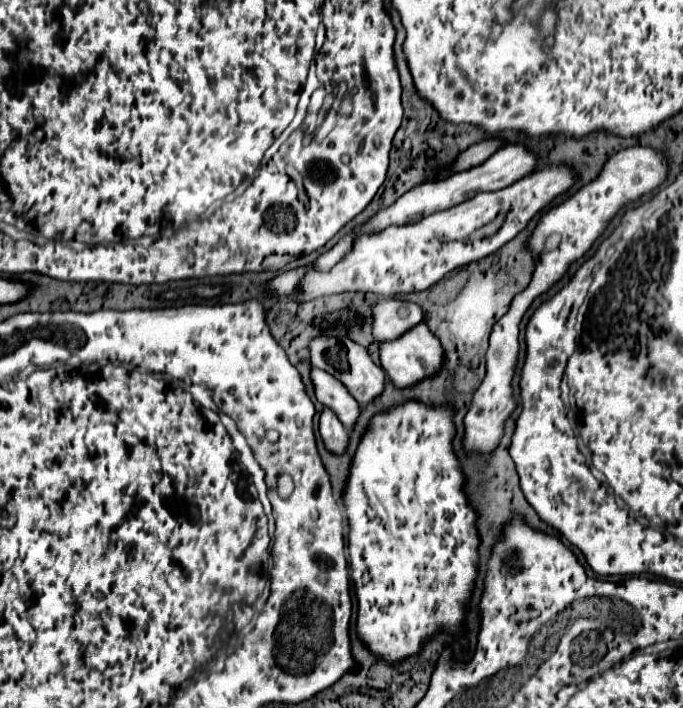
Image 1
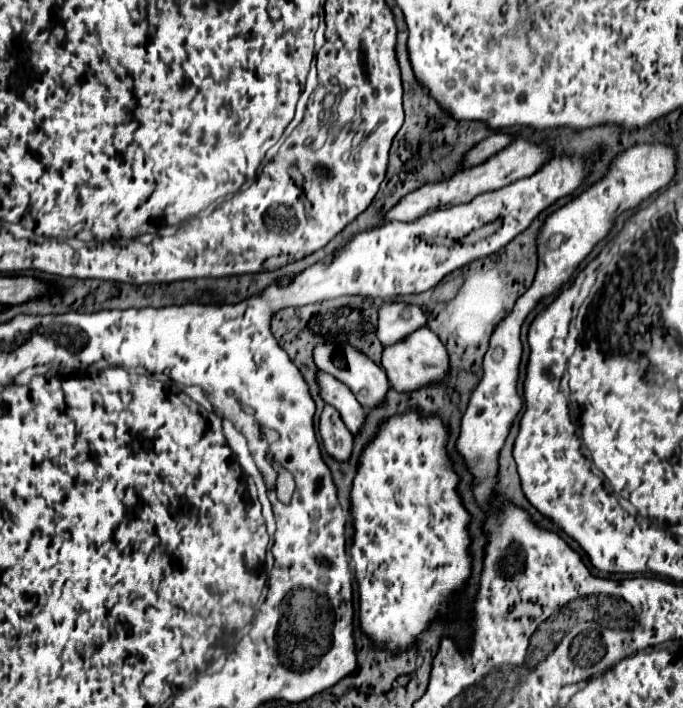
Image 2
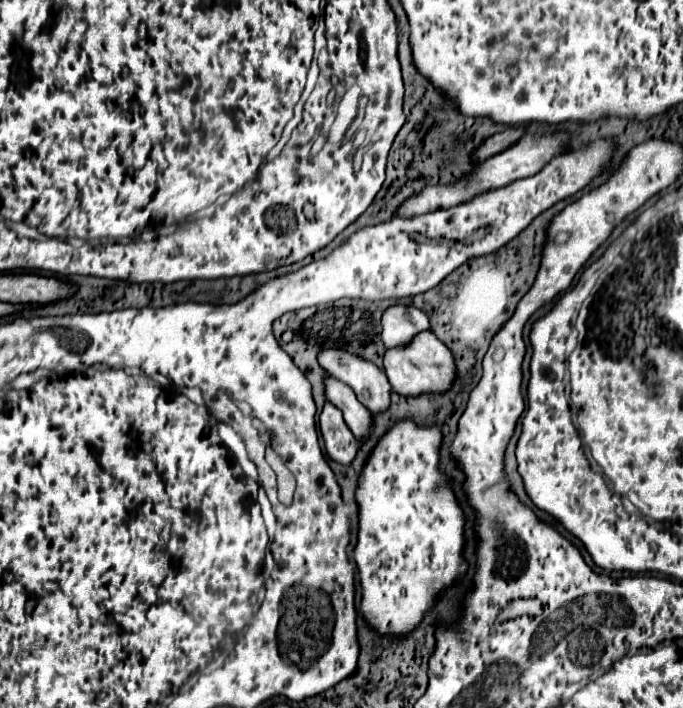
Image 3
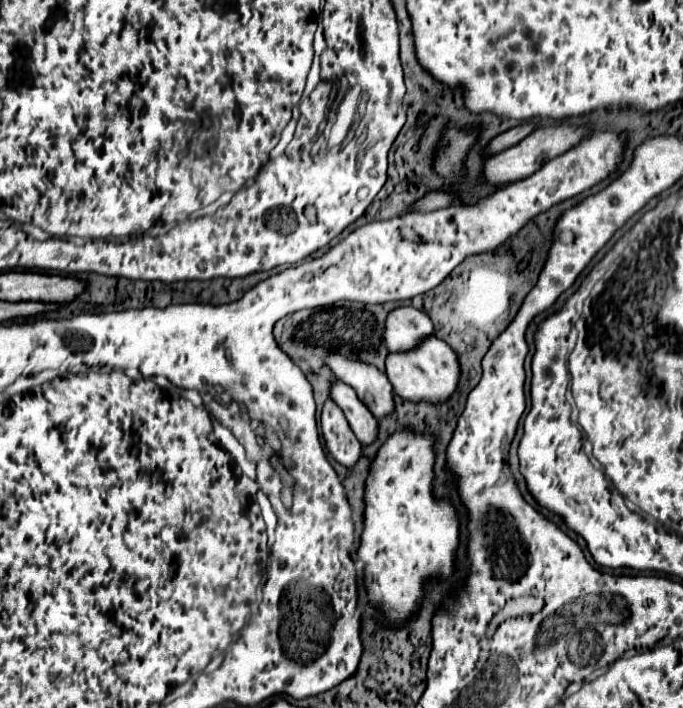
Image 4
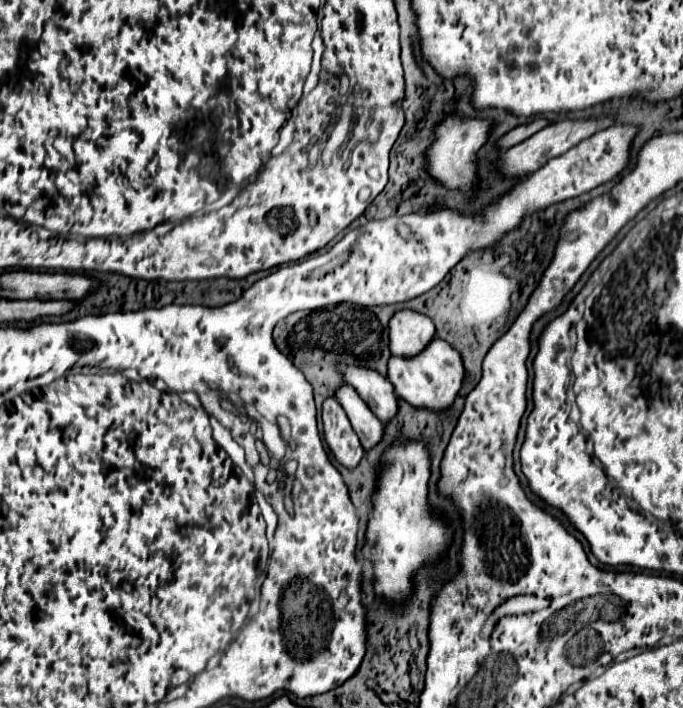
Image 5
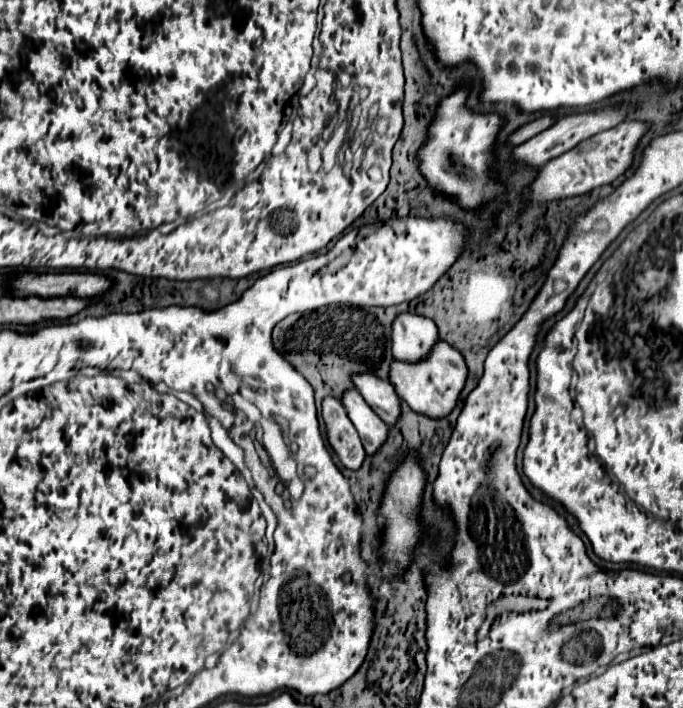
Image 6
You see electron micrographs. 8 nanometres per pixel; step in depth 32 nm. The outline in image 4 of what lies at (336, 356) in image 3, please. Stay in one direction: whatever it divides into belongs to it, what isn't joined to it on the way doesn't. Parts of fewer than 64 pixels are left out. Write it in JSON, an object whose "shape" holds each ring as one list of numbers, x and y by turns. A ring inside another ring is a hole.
{"shape":[[328,352,324,356,324,364,328,364,338,380,354,388,358,398,376,418,382,418,394,410,392,384,386,374,372,368,372,364,352,360,340,352]]}

